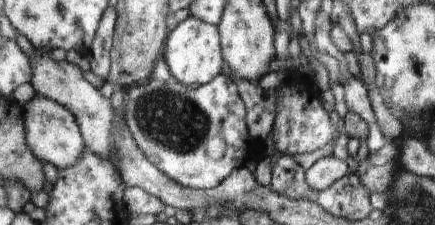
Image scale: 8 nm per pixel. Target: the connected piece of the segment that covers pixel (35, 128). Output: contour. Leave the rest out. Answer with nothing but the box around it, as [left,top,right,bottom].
[23,94,86,169]

